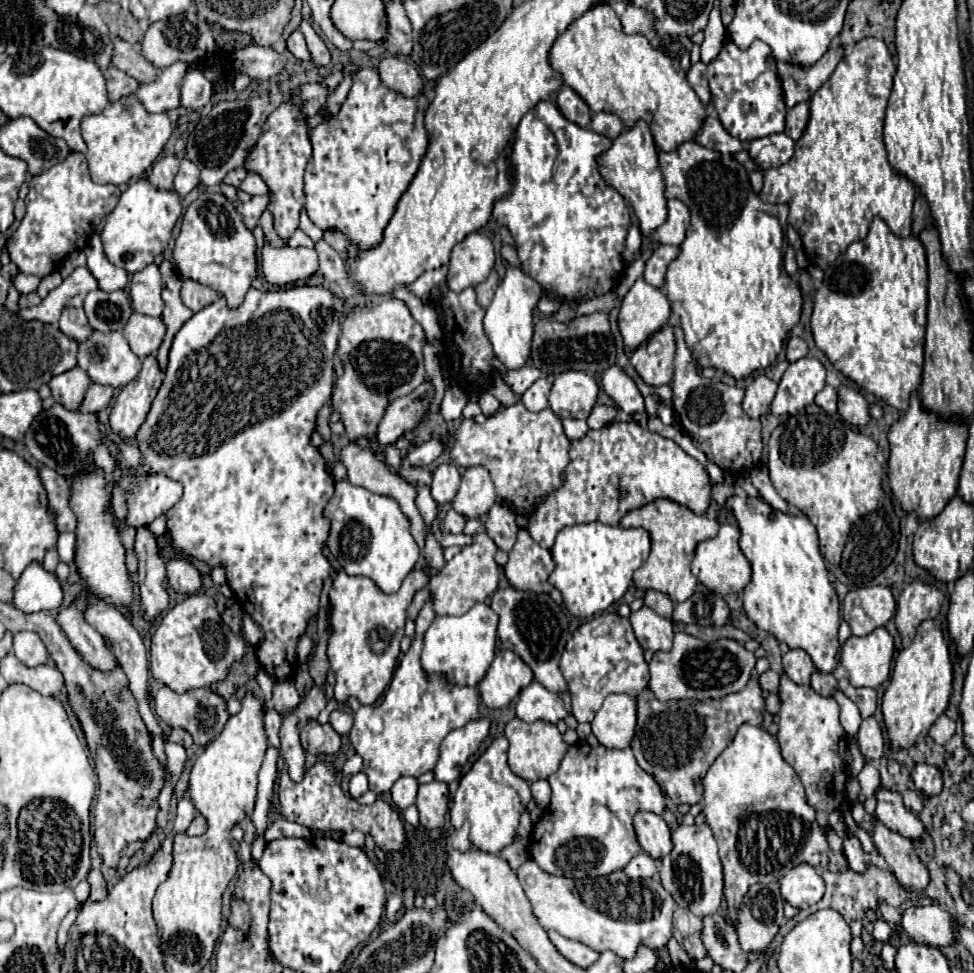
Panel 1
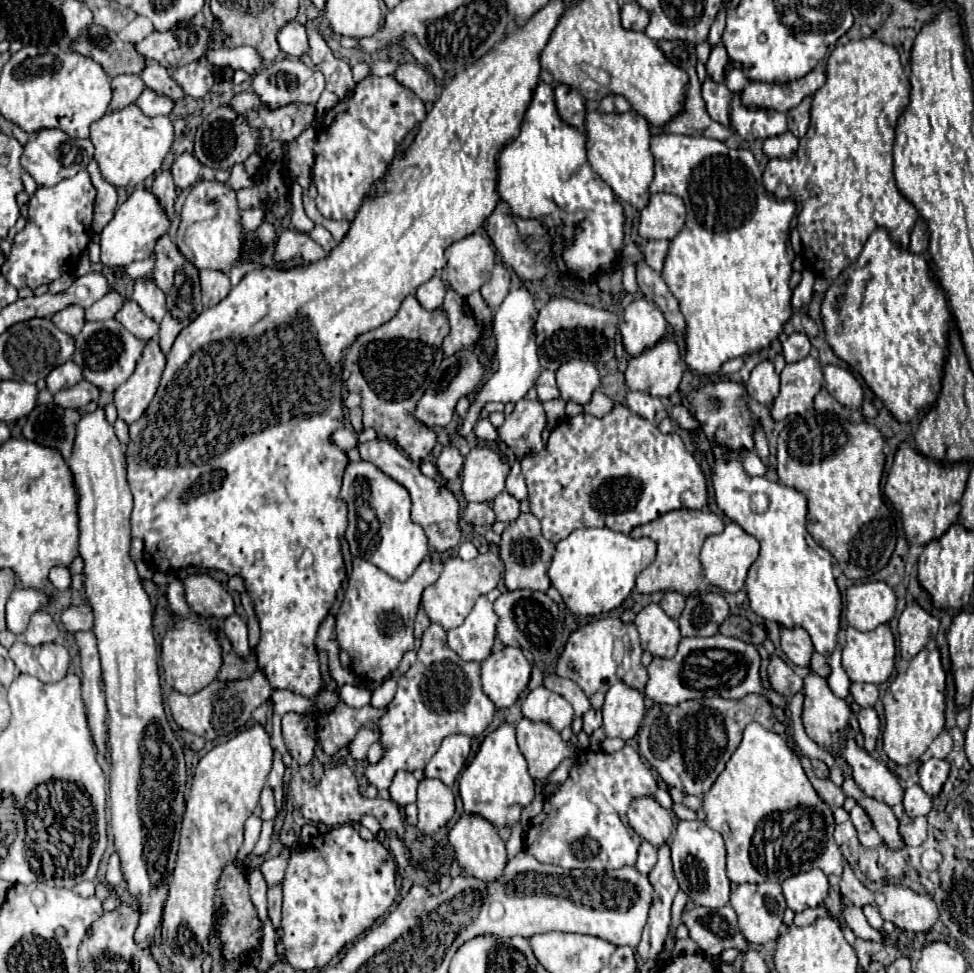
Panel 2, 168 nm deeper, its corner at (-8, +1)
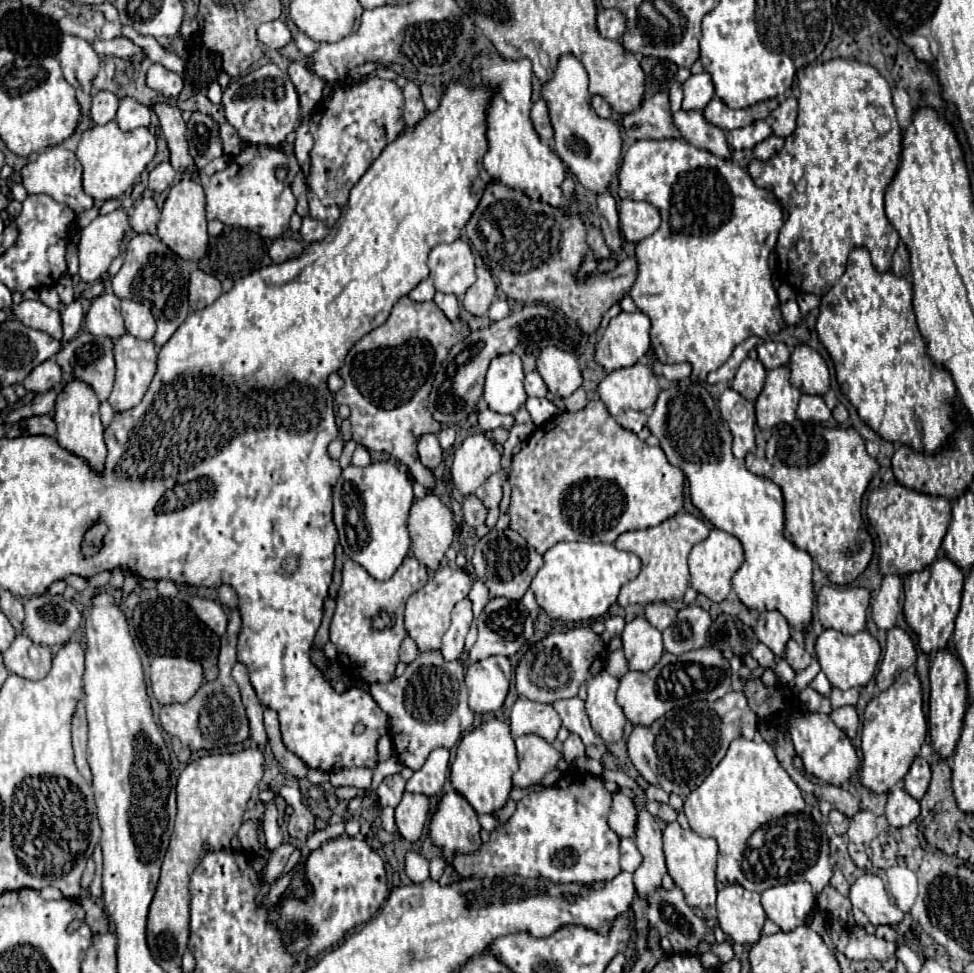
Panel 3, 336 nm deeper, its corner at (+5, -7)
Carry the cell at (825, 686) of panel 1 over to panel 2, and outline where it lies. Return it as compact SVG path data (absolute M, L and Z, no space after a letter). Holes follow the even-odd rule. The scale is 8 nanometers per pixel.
M814 651L814 655L812 655L812 663L810 663L810 671L814 671L814 673L818 673L820 677L828 679L828 675L830 675L830 665L828 665L828 661L826 661L820 653Z

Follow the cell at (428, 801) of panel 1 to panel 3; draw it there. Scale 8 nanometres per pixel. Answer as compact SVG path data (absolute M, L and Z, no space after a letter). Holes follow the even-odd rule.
M403 793L401 803L395 807L395 823L403 839L419 839L423 825L429 817L429 799L421 793Z

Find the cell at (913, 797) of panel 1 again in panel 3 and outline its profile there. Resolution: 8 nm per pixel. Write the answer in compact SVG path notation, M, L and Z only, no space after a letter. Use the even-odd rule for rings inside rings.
M893 789L887 799L885 817L891 827L907 827L919 815L919 801L913 799L905 789Z

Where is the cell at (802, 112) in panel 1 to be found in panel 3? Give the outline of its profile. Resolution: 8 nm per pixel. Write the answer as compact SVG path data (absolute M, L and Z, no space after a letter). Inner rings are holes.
M787 97L779 103L777 109L771 111L771 129L777 137L789 137L795 131L795 119L797 119L797 99Z

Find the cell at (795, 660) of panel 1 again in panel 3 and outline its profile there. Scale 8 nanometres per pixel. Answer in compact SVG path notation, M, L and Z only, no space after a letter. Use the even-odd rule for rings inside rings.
M763 611L757 617L759 631L755 625L755 635L761 643L765 643L775 655L783 655L785 643L791 639L791 629L787 619L779 611Z

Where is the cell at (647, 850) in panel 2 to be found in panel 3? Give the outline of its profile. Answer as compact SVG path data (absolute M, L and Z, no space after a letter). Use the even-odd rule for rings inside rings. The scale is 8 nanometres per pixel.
M631 837L621 839L621 869L635 873L635 869L641 865L641 853Z

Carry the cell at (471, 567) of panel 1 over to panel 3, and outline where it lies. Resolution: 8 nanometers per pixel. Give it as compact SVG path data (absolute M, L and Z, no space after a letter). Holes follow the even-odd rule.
M441 567L433 573L429 583L413 593L406 601L405 606L405 629L409 637L417 643L419 651L435 651L441 645L443 633L449 629L449 615L455 607L457 601L465 599L469 595L473 577L465 571L451 569L451 567Z

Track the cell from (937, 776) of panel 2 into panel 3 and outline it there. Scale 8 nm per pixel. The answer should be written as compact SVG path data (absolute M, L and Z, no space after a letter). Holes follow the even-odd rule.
M915 757L909 773L905 775L905 791L915 797L915 799L921 799L929 787L929 781L931 781L931 767L929 763L923 759L923 757Z

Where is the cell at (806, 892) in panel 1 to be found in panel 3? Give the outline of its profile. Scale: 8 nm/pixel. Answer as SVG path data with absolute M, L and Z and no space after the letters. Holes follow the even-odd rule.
M807 881L785 883L763 891L761 905L767 917L777 923L781 931L789 933L807 923L807 917L815 907L815 895Z

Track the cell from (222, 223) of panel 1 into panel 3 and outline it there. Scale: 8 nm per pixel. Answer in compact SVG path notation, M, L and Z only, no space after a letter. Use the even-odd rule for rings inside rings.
M183 177L179 183L171 185L169 195L161 207L161 221L157 225L159 239L175 251L179 257L189 261L199 261L207 251L207 219L205 219L205 193L199 181Z

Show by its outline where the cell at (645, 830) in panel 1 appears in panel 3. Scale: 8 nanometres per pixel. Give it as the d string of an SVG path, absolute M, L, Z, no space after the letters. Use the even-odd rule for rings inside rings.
M617 791L613 795L611 813L609 813L609 827L619 837L635 837L635 825L637 825L637 809L629 795Z

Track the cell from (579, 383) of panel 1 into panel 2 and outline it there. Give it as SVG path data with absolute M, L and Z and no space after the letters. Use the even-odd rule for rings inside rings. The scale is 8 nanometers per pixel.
M572 359L556 371L556 383L560 389L560 399L566 403L588 405L592 399L594 389L600 387L600 375L590 361Z

